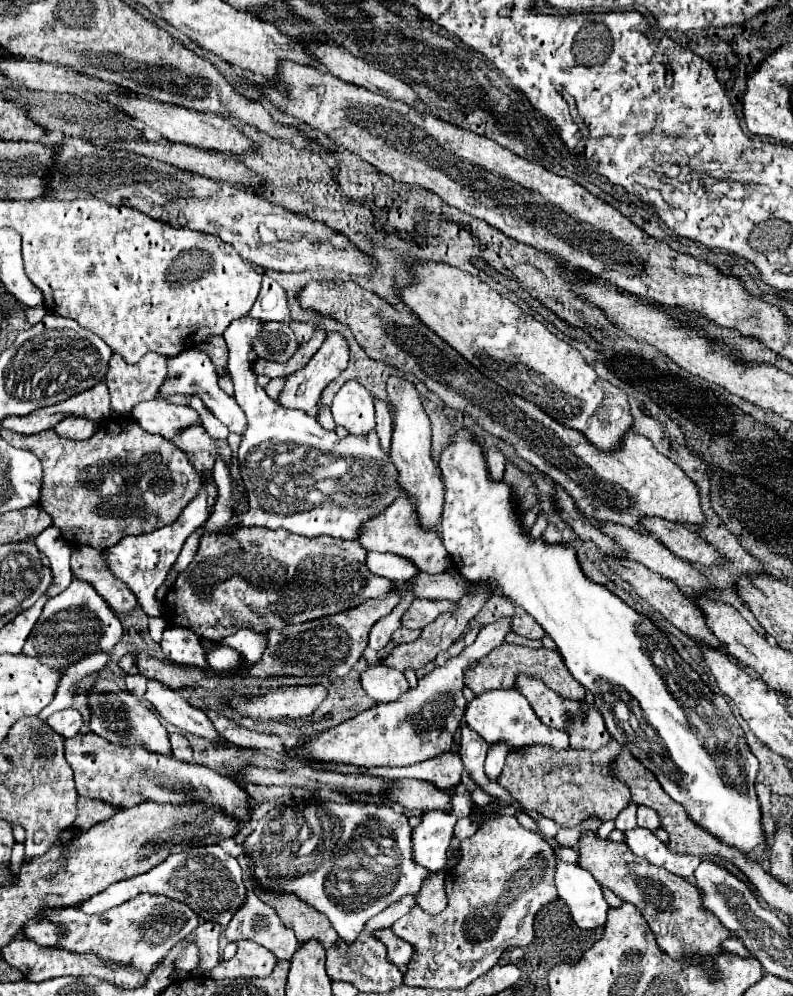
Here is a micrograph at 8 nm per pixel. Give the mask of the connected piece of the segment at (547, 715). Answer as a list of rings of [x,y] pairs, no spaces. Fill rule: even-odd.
[[[518,675],[512,689],[520,691],[530,701],[530,707],[534,709],[534,713],[538,715],[538,719],[544,725],[548,725],[552,729],[566,731],[570,735],[570,747],[598,751],[602,745],[606,745],[610,741],[610,733],[608,733],[608,729],[602,721],[602,715],[598,713],[598,709],[594,705],[590,709],[586,709],[586,713],[582,713],[582,703],[580,701],[570,701],[570,699],[558,697],[558,693],[554,693],[548,685],[544,685],[544,681],[536,679],[536,677],[530,677],[530,675]]]

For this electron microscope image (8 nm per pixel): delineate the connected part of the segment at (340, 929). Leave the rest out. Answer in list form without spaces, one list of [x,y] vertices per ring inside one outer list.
[[[290,797],[258,821],[256,829],[244,841],[244,855],[248,857],[256,885],[260,889],[266,889],[270,893],[294,893],[298,899],[324,913],[336,933],[350,945],[356,941],[366,921],[402,897],[416,895],[422,881],[430,875],[430,871],[414,863],[410,837],[412,827],[408,825],[408,817],[404,813],[394,813],[390,807],[372,807],[358,803],[342,805],[320,797]]]

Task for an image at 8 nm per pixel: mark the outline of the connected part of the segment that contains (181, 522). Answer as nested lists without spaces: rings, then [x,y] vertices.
[[[202,489],[198,493],[198,497],[192,499],[192,503],[182,511],[182,515],[176,519],[176,523],[168,525],[168,527],[162,527],[162,529],[156,529],[154,533],[148,533],[148,535],[136,535],[136,537],[124,537],[118,545],[102,551],[106,563],[110,565],[110,571],[114,571],[114,575],[124,581],[130,591],[136,595],[138,599],[138,605],[142,607],[142,611],[146,615],[154,615],[158,617],[160,613],[160,603],[156,603],[156,589],[158,589],[158,581],[164,581],[168,571],[172,569],[172,565],[176,563],[176,557],[186,541],[186,537],[190,533],[194,533],[206,519],[208,519],[208,509],[206,509],[206,491]]]

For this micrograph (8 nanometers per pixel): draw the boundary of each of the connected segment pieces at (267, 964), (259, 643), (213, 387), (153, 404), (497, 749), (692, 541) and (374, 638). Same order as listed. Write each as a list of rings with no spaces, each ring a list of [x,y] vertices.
[[[238,941],[238,953],[229,961],[221,961],[205,973],[214,980],[236,977],[268,977],[276,965],[276,957],[254,941]]]
[[[240,629],[234,635],[228,635],[222,639],[222,645],[228,645],[236,649],[240,655],[248,659],[248,663],[256,663],[266,647],[266,633],[268,631],[250,631],[250,629]]]
[[[190,349],[190,351],[182,351],[178,353],[176,357],[170,357],[168,359],[168,375],[166,375],[166,381],[162,383],[162,389],[158,393],[160,397],[170,397],[170,395],[186,395],[186,397],[192,397],[192,395],[198,395],[204,403],[204,407],[218,419],[222,421],[230,431],[242,435],[246,431],[246,415],[244,411],[238,407],[238,403],[228,397],[220,387],[218,387],[218,377],[214,373],[214,363],[210,361],[210,357],[202,351],[196,351],[196,349]]]
[[[160,397],[134,405],[134,409],[130,409],[130,417],[148,433],[158,433],[166,439],[172,439],[182,427],[200,423],[200,417],[192,407],[174,405]]]
[[[500,743],[488,749],[486,767],[484,767],[484,771],[486,771],[488,779],[492,779],[492,781],[496,781],[496,779],[498,779],[498,775],[500,775],[500,771],[502,771],[502,767],[504,767],[504,759],[506,759],[506,753],[508,753],[508,751],[510,751],[510,749],[508,749],[506,745],[500,745]]]
[[[650,517],[650,521],[642,521],[642,525],[646,525],[646,529],[642,529],[644,533],[656,535],[662,541],[662,545],[666,545],[676,557],[698,563],[702,567],[710,567],[710,565],[722,561],[722,557],[716,553],[716,549],[712,549],[712,545],[708,545],[704,539],[700,539],[698,533],[694,533],[678,523]]]
[[[412,594],[406,595],[390,615],[386,615],[384,619],[380,619],[380,621],[372,627],[372,631],[370,631],[370,641],[368,641],[368,647],[370,647],[370,649],[380,651],[382,647],[388,645],[392,633],[401,626],[401,617],[404,611],[410,607],[414,599],[416,599],[416,597]]]

